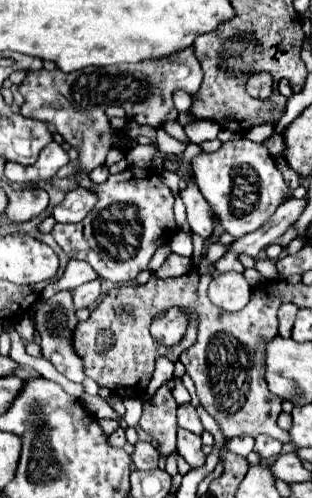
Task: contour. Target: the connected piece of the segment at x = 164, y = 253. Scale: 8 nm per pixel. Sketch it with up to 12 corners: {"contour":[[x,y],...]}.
{"contour":[[161,246],[151,258],[147,270],[155,272],[165,258],[171,254],[171,248]]}

